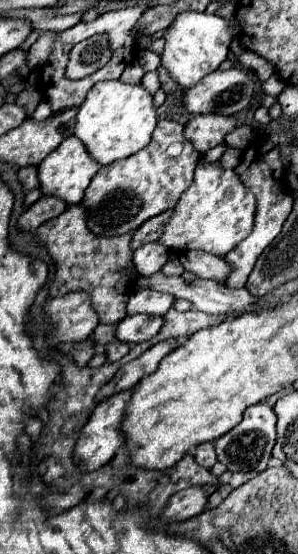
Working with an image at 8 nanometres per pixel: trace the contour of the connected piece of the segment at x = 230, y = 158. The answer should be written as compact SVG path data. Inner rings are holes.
M227 147L219 159L219 165L223 169L235 169L241 161L241 151L239 149L233 149L233 147Z

